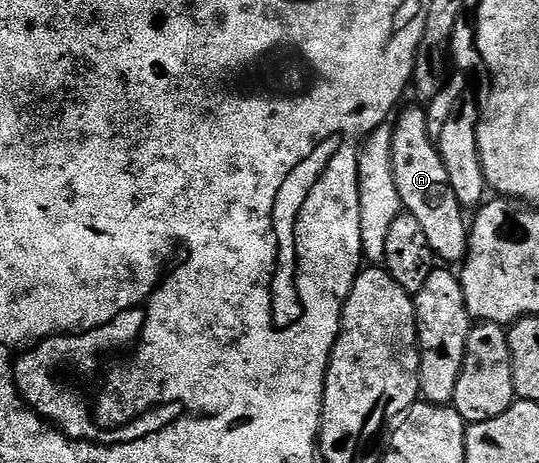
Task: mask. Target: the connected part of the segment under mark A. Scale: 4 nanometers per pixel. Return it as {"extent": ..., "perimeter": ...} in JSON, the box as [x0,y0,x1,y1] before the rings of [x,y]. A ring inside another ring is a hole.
{"extent":[392,105,469,263],"perimeter":[[[422,105],[412,106],[400,119],[394,122],[394,144],[392,145],[392,163],[394,164],[394,184],[398,184],[398,196],[400,205],[410,216],[418,219],[418,225],[426,232],[426,240],[430,240],[430,248],[441,263],[463,263],[468,255],[468,231],[469,223],[464,222],[465,207],[460,205],[458,196],[454,196],[454,188],[450,188],[450,175],[446,173],[446,164],[442,164],[442,156],[437,143],[430,132],[428,123],[428,111]]]}

